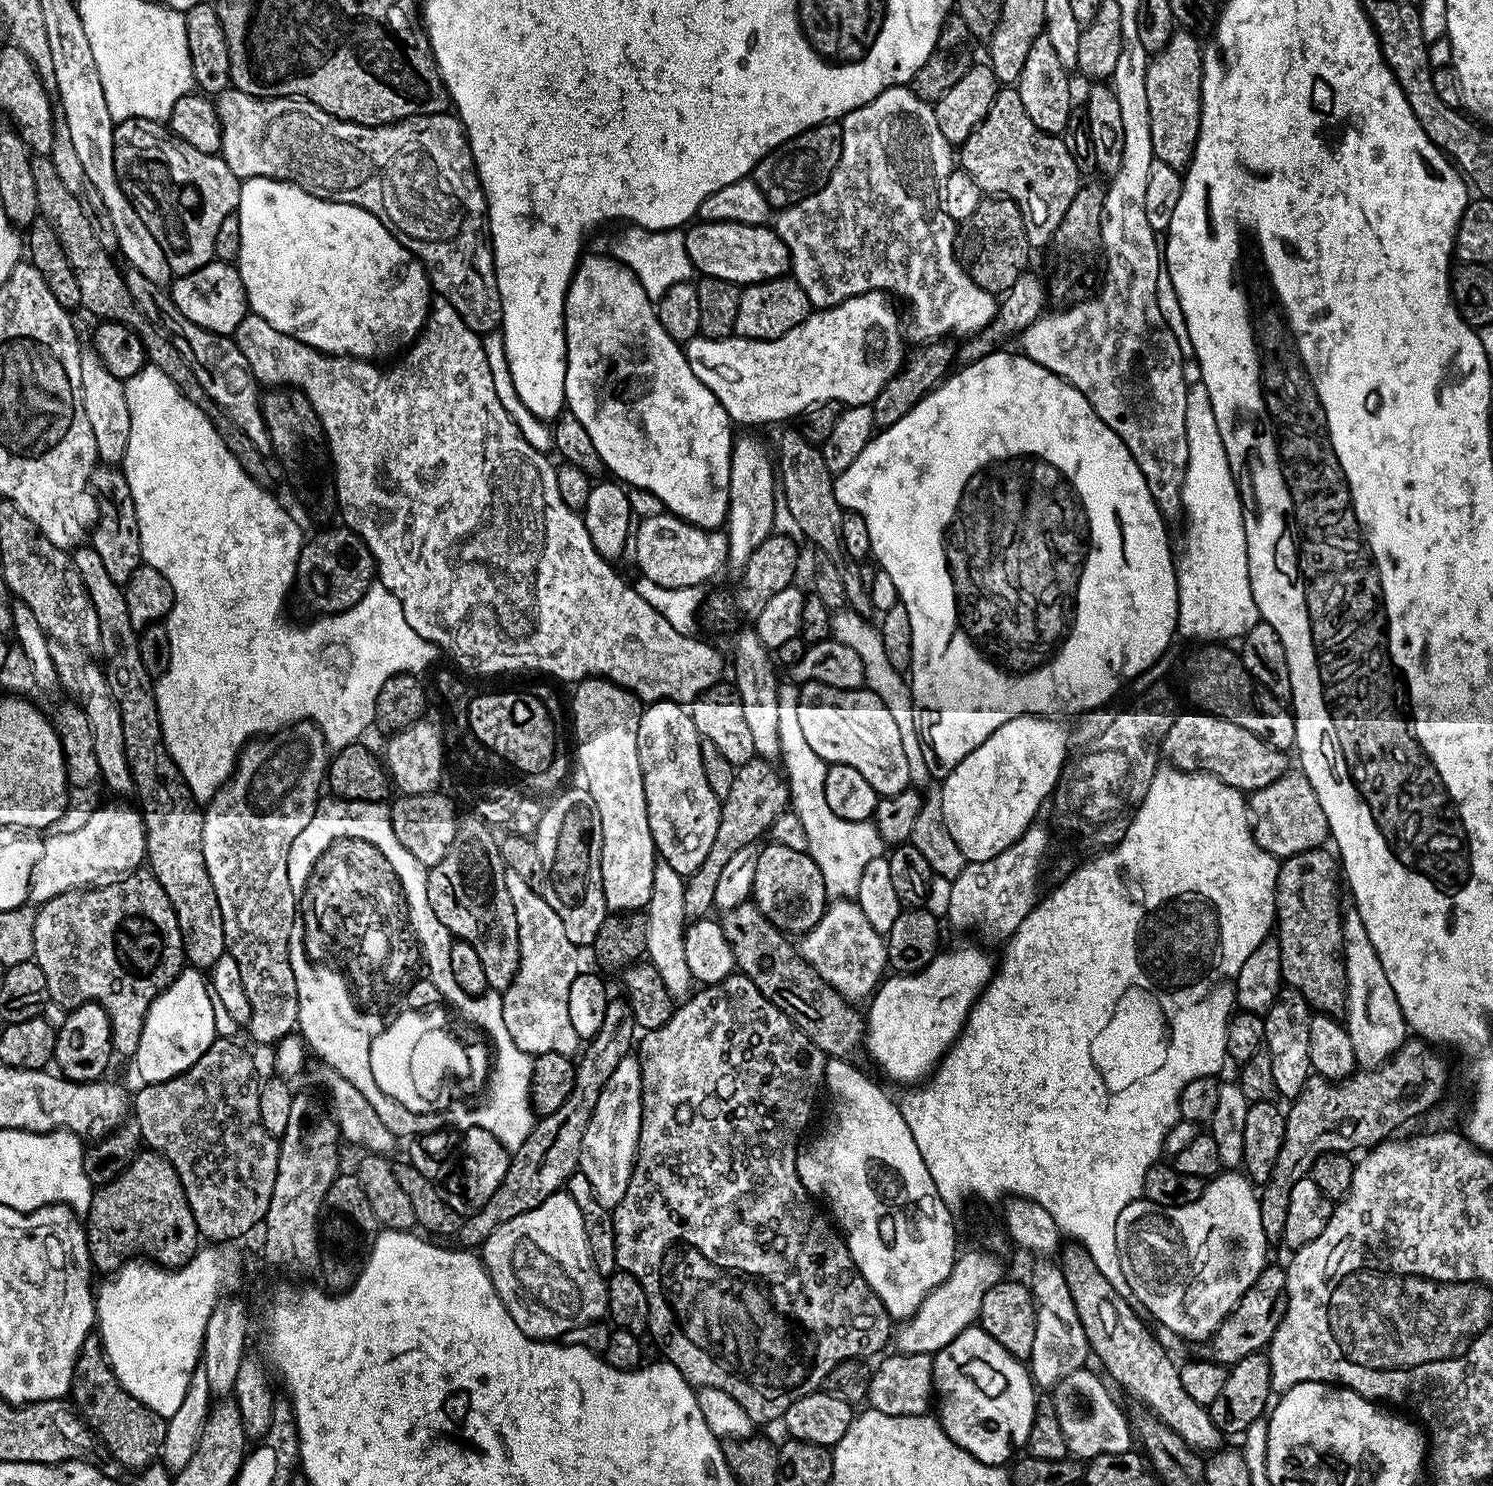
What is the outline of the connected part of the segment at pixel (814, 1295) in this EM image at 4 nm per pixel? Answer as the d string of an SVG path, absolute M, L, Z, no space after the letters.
M733 974L717 983L720 986L720 1100L704 1100L704 1044L700 1044L700 1008L692 1008L692 1004L696 1004L693 995L689 995L673 1011L672 1017L661 1028L645 1031L639 1037L642 1122L632 1177L626 1186L622 1202L612 1212L616 1267L619 1271L634 1274L634 1278L642 1282L642 1290L646 1290L646 1302L650 1302L648 1332L656 1339L656 1344L664 1355L661 1357L667 1363L673 1364L688 1383L697 1389L726 1390L726 1394L730 1394L730 1398L734 1398L734 1402L742 1406L753 1425L760 1426L770 1423L771 1420L779 1421L795 1400L817 1391L830 1374L831 1368L838 1366L843 1360L869 1358L875 1352L883 1353L887 1344L889 1347L894 1321L878 1294L874 1294L866 1278L862 1278L845 1237L833 1227L825 1213L824 1217L822 1213L816 1212L812 1205L815 1204L813 1197L809 1196L796 1173L800 1135L812 1120L816 1087L819 1089L824 1082L824 1052L818 1050L818 1046L814 1046L814 1042L810 1042L810 1038L802 1034L796 1023L786 1014L782 1014L778 1006L774 1006L774 1002L765 998L748 976Z

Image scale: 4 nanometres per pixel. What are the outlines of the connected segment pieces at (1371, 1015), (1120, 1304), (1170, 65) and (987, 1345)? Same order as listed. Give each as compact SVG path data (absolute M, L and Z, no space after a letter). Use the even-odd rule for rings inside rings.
M1348 906L1343 909L1342 915L1344 973L1348 983L1346 1027L1350 1034L1350 1042L1354 1045L1357 1065L1364 1070L1379 1068L1380 1065L1391 1060L1392 1055L1402 1047L1410 1029L1398 1006L1398 998L1394 998L1390 978L1386 978L1386 970L1382 970L1382 962L1378 962L1378 954L1370 942L1370 934L1366 934L1366 926L1362 926L1362 918L1358 910L1354 906Z
M1075 1242L1067 1246L1069 1248L1063 1249L1058 1263L1064 1269L1066 1286L1070 1286L1070 1298L1074 1298L1074 1310L1078 1310L1082 1330L1086 1330L1091 1355L1100 1359L1101 1366L1105 1368L1103 1371L1112 1376L1128 1396L1132 1395L1136 1402L1170 1426L1170 1430L1181 1436L1189 1448L1200 1454L1217 1451L1222 1444L1222 1434L1218 1426L1214 1426L1207 1407L1194 1402L1194 1398L1182 1390L1177 1361L1168 1357L1167 1350L1136 1317L1137 1309L1130 1303L1129 1297L1118 1294L1118 1290L1106 1282L1102 1270L1094 1266L1094 1258L1090 1258L1085 1248Z
M1183 30L1173 31L1172 36L1166 42L1166 46L1162 46L1162 50L1155 53L1148 61L1148 69L1146 70L1146 102L1150 106L1150 142L1152 143L1152 155L1157 160L1166 162L1166 166L1174 166L1181 170L1187 169L1188 164L1192 161L1192 155L1196 149L1198 142L1198 134L1200 133L1200 91L1202 90L1202 78L1204 77L1204 54L1202 44L1199 44L1197 37L1193 33Z
M983 1328L962 1330L954 1342L933 1355L932 1387L938 1404L940 1400L938 1419L944 1433L983 1464L1007 1465L1013 1459L1012 1440L1027 1445L1037 1389L1029 1369L998 1346Z

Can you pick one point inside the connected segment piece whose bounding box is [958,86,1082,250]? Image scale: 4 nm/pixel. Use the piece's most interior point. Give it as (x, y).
(1007, 155)

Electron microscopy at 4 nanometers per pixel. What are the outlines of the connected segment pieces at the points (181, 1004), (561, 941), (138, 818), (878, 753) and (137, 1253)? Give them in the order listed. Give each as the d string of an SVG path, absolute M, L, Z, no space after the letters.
M186 966L147 1012L134 1057L140 1082L157 1084L188 1070L218 1038L216 1012L218 1016L215 999L203 971Z
M506 871L506 890L510 890L510 902L514 902L514 910L516 911L516 921L518 922L518 942L520 943L520 965L514 974L514 978L510 982L510 986L503 989L502 995L502 1022L506 1022L506 1030L510 1030L510 1038L514 1038L514 1046L518 1046L518 1050L531 1054L533 1057L540 1056L543 1052L557 1052L563 1056L575 1057L581 1051L582 1041L580 1035L574 1030L573 1024L570 1022L570 982L574 982L578 971L576 965L577 945L570 942L570 938L566 938L566 929L562 926L562 918L558 918L558 914L554 914L554 910L544 901L543 895L537 889L531 888L519 874Z
M128 802L101 803L90 814L86 824L65 831L64 837L48 836L44 841L42 858L33 868L28 900L33 905L45 904L73 890L87 890L109 878L131 874L145 863L148 842L144 833L144 819Z
M805 684L800 688L800 705L798 706L798 723L802 726L802 735L810 750L818 754L825 764L845 764L854 766L870 786L880 796L893 796L909 787L910 773L906 754L902 750L902 734L898 734L898 725L894 722L890 710L886 710L873 692L855 688L842 690L821 684Z
M142 1150L130 1162L130 1166L114 1182L97 1187L92 1194L90 1210L86 1217L88 1234L88 1253L92 1259L93 1269L97 1273L115 1274L133 1258L147 1258L161 1268L181 1268L187 1264L198 1251L198 1233L194 1214L190 1210L190 1202L186 1202L186 1194L182 1190L182 1182L170 1166L165 1156L157 1152Z

